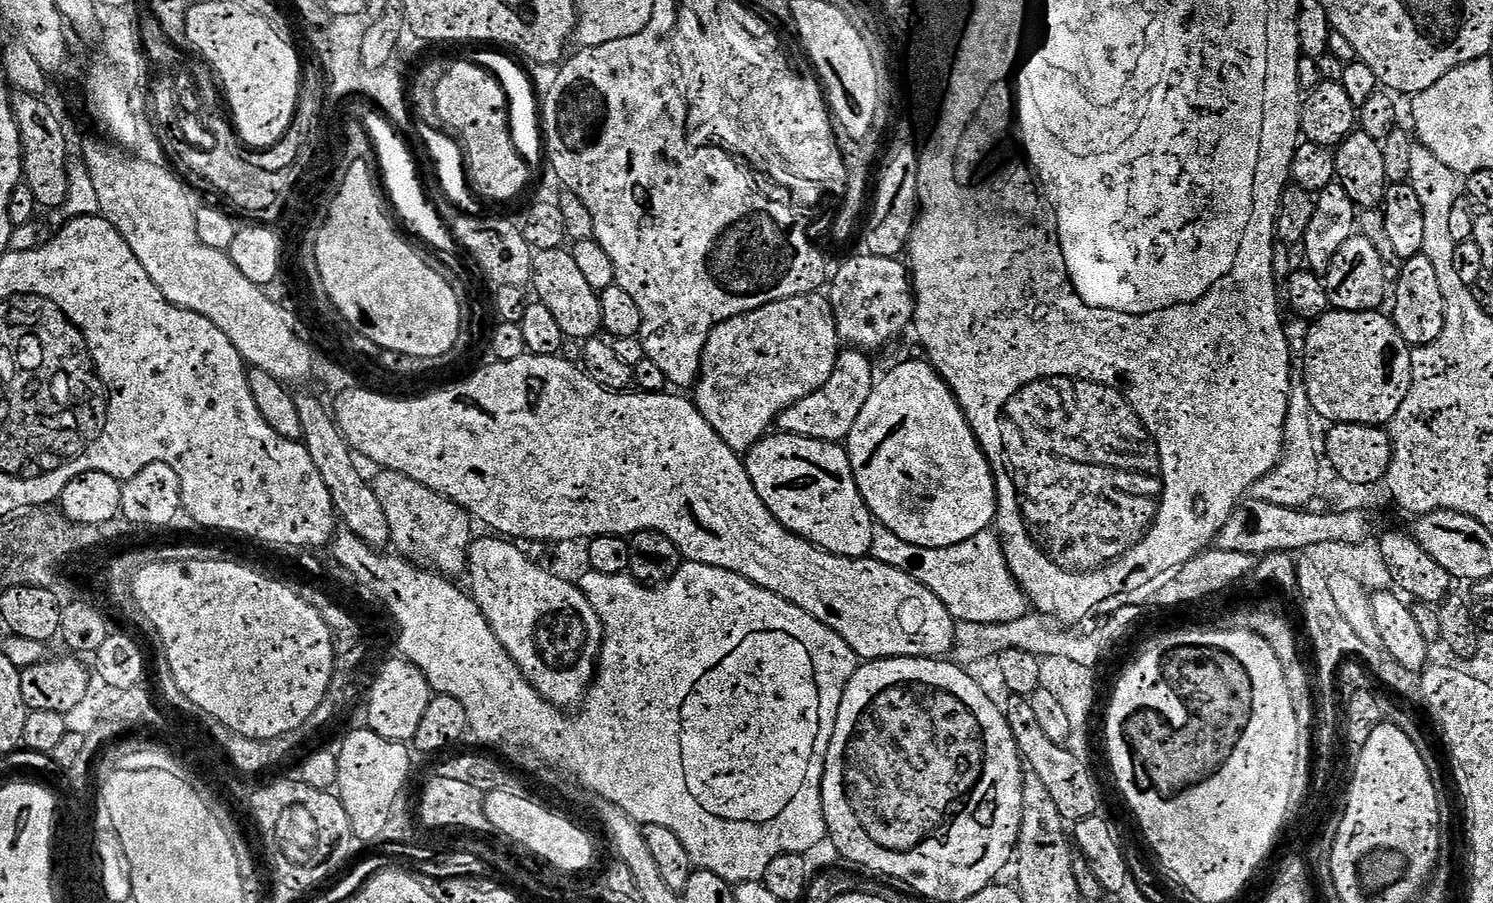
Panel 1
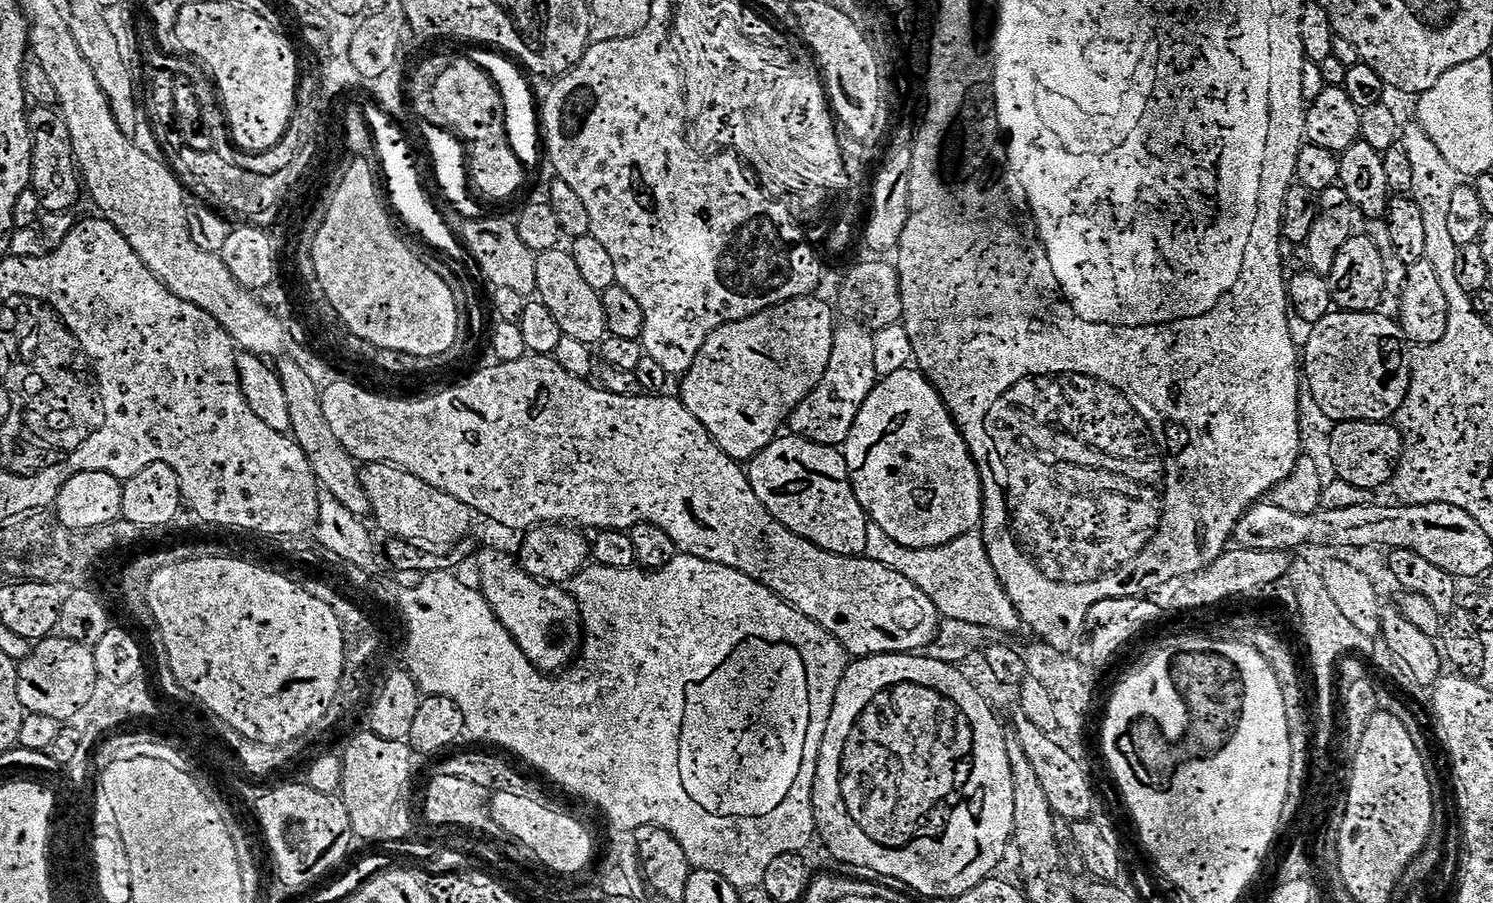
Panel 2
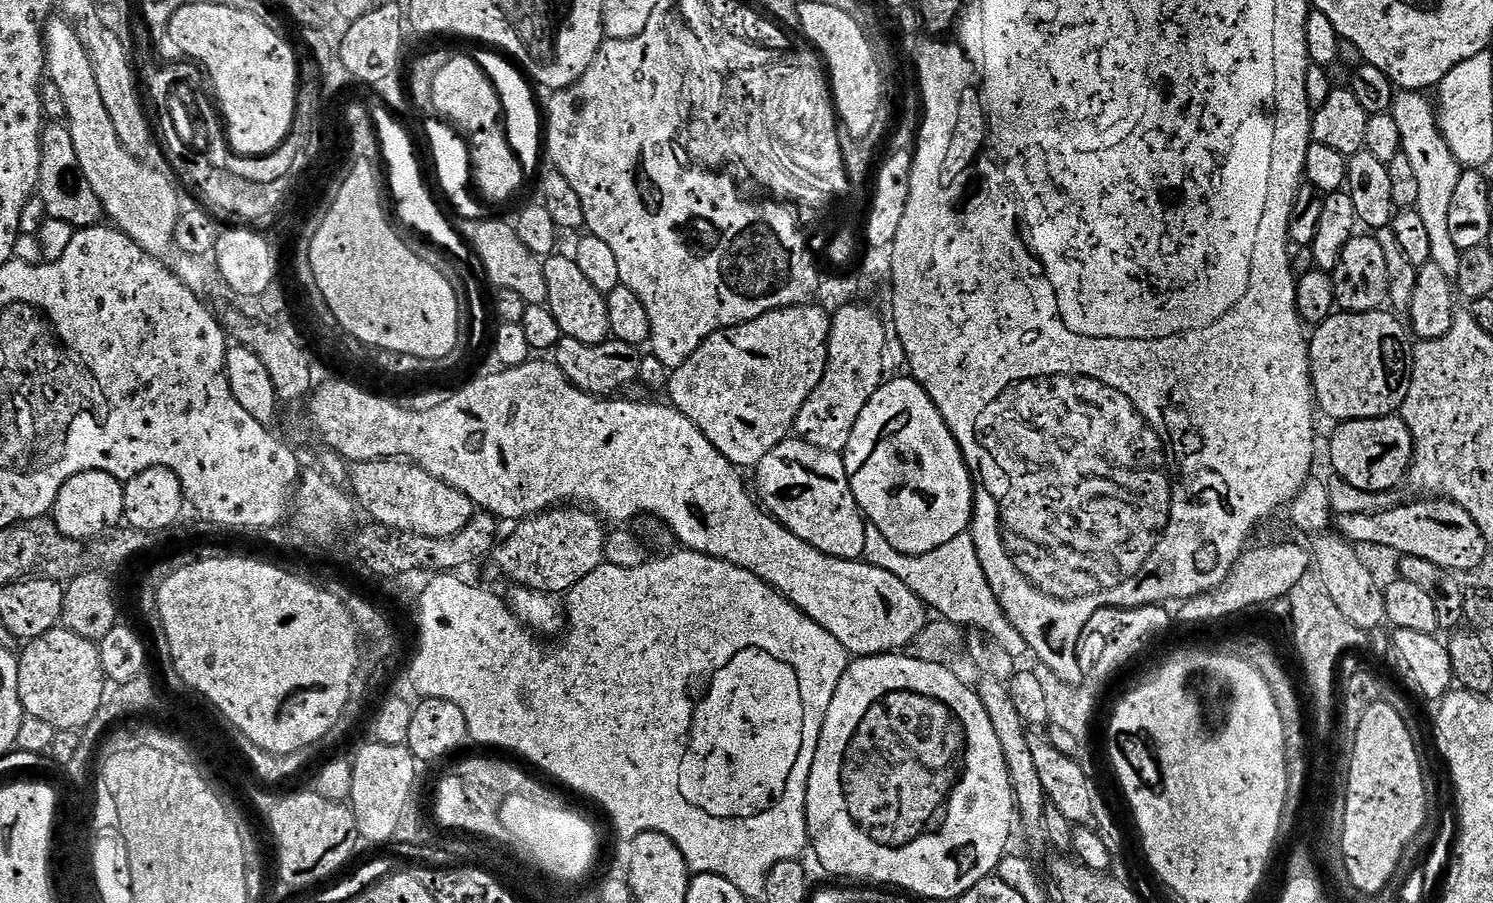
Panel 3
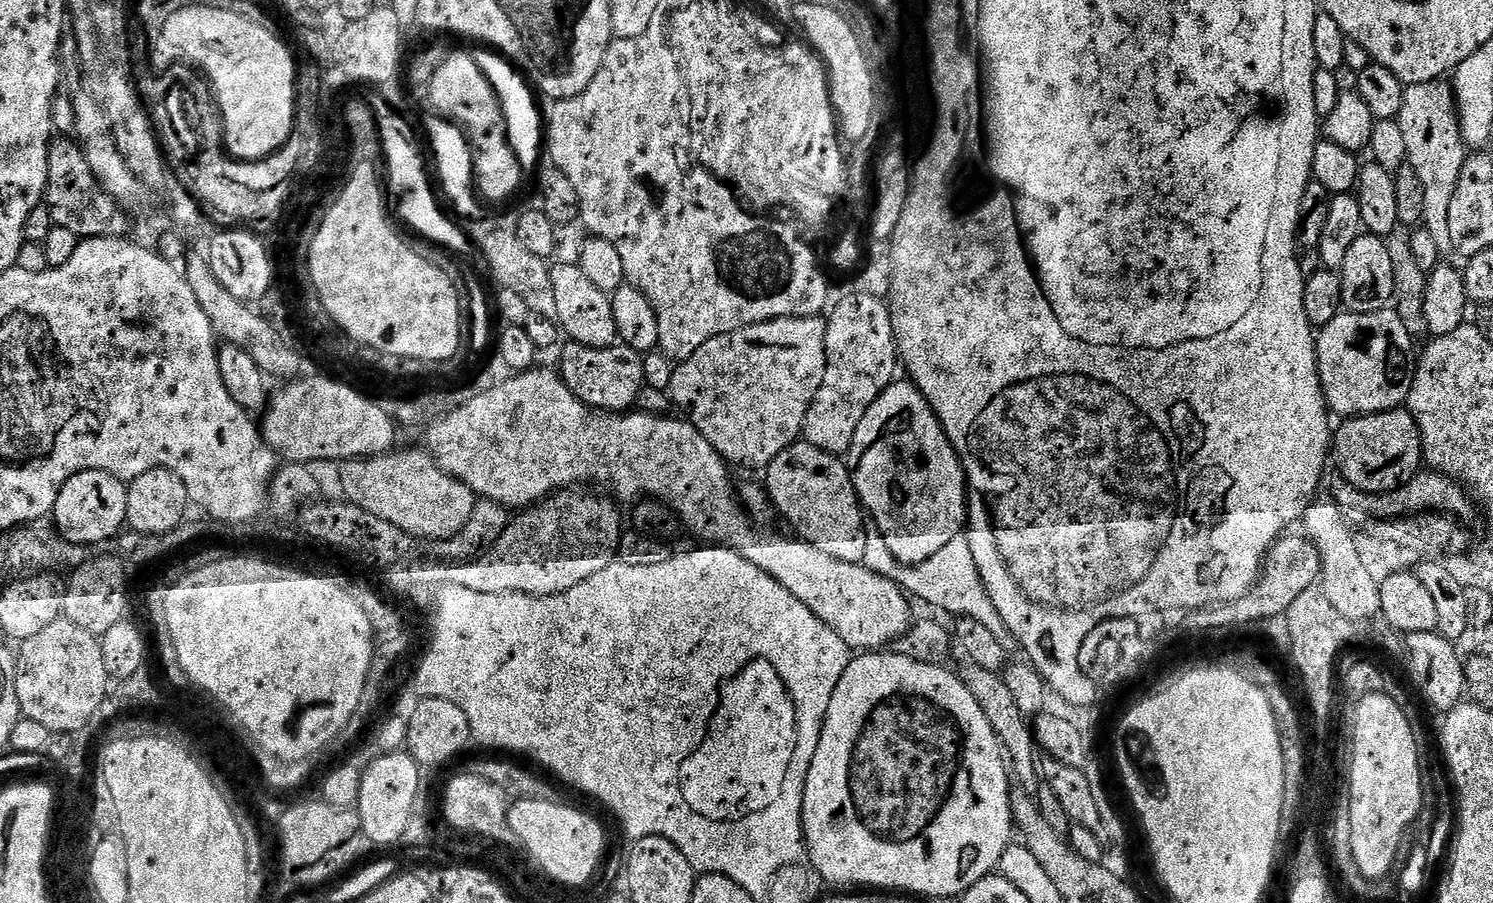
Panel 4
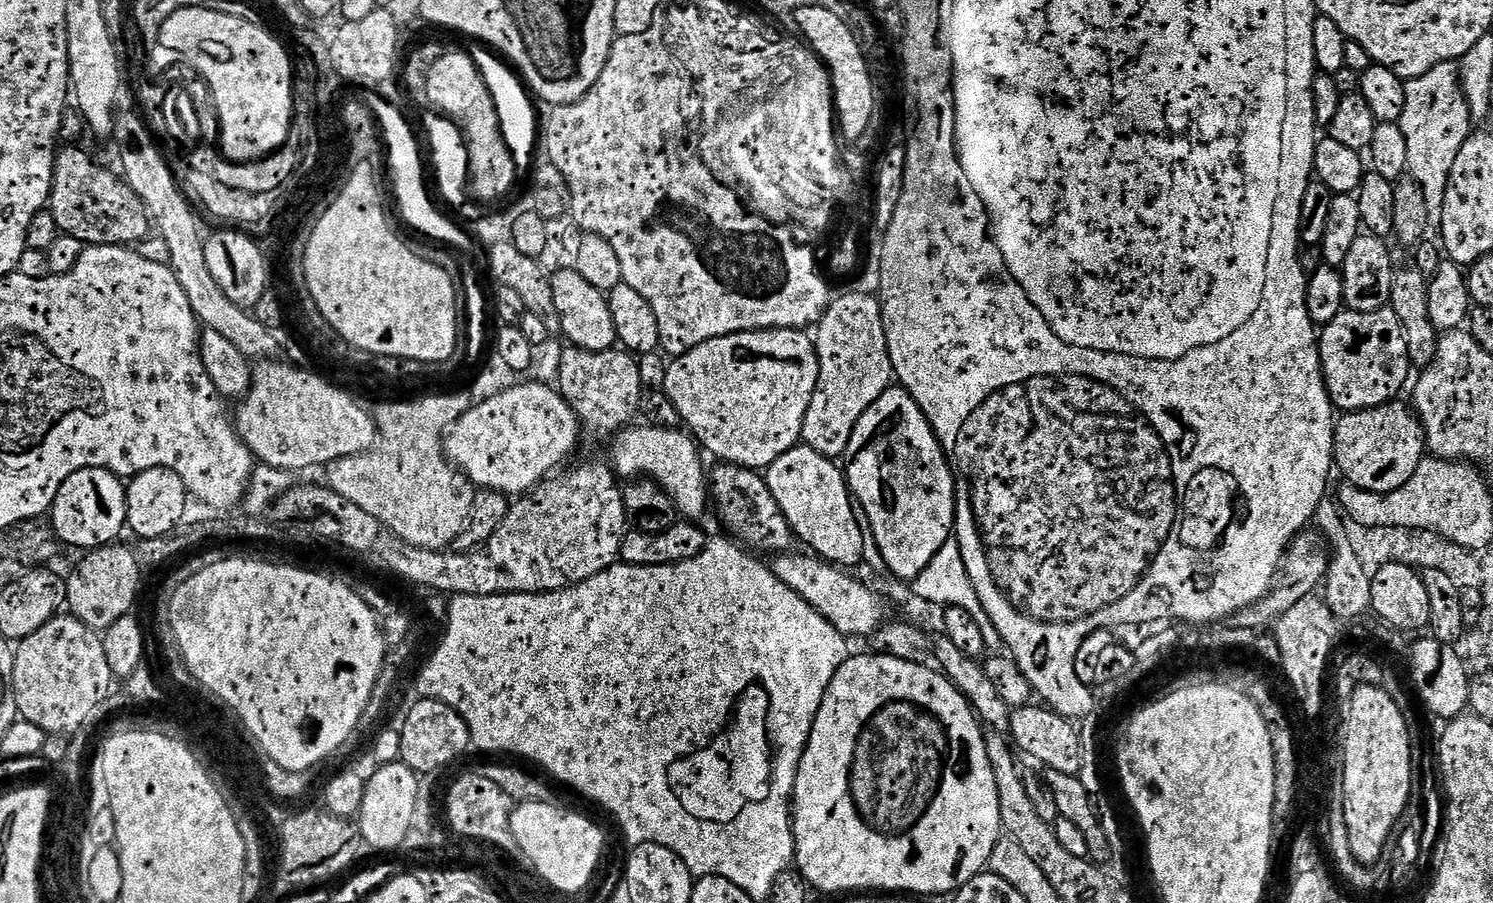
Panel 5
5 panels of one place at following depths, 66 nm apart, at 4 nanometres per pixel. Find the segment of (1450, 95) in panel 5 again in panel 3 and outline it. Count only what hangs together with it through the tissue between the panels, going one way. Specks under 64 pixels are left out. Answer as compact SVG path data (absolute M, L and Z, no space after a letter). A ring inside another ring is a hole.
M1397 91L1390 115L1394 122L1398 122L1402 155L1410 158L1410 167L1418 178L1418 202L1414 211L1421 216L1430 236L1431 263L1437 264L1442 269L1442 274L1455 278L1461 251L1450 239L1450 198L1454 198L1454 186L1458 186L1462 165L1451 153L1450 146L1443 137L1433 101L1428 101L1426 97L1424 92Z

